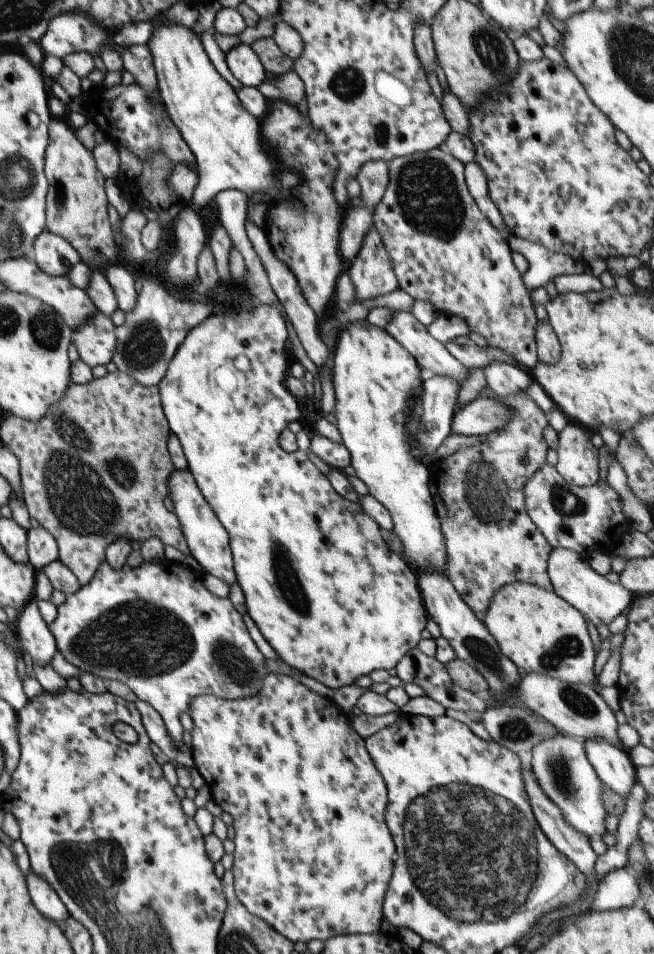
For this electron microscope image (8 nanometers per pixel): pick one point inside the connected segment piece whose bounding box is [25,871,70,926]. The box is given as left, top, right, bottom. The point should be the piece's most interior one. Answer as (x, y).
(44, 897)

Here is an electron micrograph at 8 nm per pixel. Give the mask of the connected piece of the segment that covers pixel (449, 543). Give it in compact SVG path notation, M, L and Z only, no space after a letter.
M484 386L479 394L482 398L502 400L504 406L512 412L510 420L504 424L504 429L488 432L486 440L480 440L479 445L460 448L447 458L440 458L429 466L429 490L448 552L448 568L446 568L448 579L462 601L479 620L484 621L484 614L492 598L506 584L520 582L553 591L547 572L548 558L553 549L528 516L526 494L524 494L528 480L546 463L546 456L550 449L543 432L547 426L550 426L549 420L546 419L549 418L549 414L534 402L528 392L500 396Z

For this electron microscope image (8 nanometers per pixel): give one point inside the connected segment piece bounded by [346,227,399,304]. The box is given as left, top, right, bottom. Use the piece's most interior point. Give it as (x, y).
(371, 272)

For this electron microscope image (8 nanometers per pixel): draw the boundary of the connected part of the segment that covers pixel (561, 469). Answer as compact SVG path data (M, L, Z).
M568 423L559 434L558 444L558 464L555 470L570 484L578 487L591 486L597 484L602 478L599 470L599 450L596 450L590 442L590 436L580 425Z

